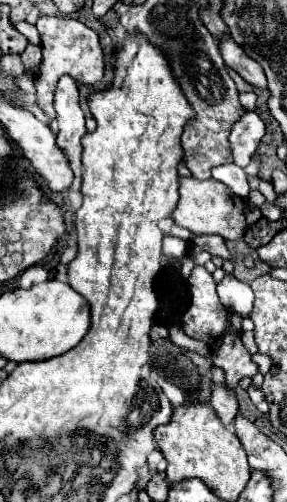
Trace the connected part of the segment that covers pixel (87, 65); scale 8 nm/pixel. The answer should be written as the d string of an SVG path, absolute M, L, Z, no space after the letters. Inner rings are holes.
M40 17L36 23L38 31L40 31L40 47L42 47L42 61L38 67L38 73L34 75L34 85L36 85L36 103L38 107L46 113L48 123L52 123L56 119L54 107L52 107L52 97L54 97L54 89L56 83L62 75L70 75L80 87L88 87L90 91L94 91L102 77L104 77L104 53L98 41L98 35L86 27L84 23L80 23L78 19L72 17Z

